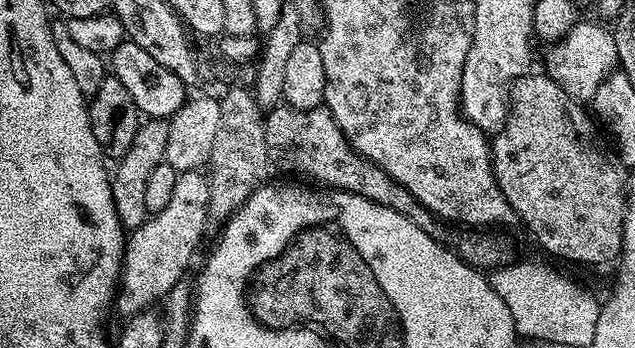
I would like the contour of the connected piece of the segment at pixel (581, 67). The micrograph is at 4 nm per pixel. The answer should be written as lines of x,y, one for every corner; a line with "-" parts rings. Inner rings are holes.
575,24
565,38
550,45
548,52
551,53
547,56
546,75
555,79
565,94
580,102
591,102
597,94
597,88
616,71
619,63
614,31
599,24

